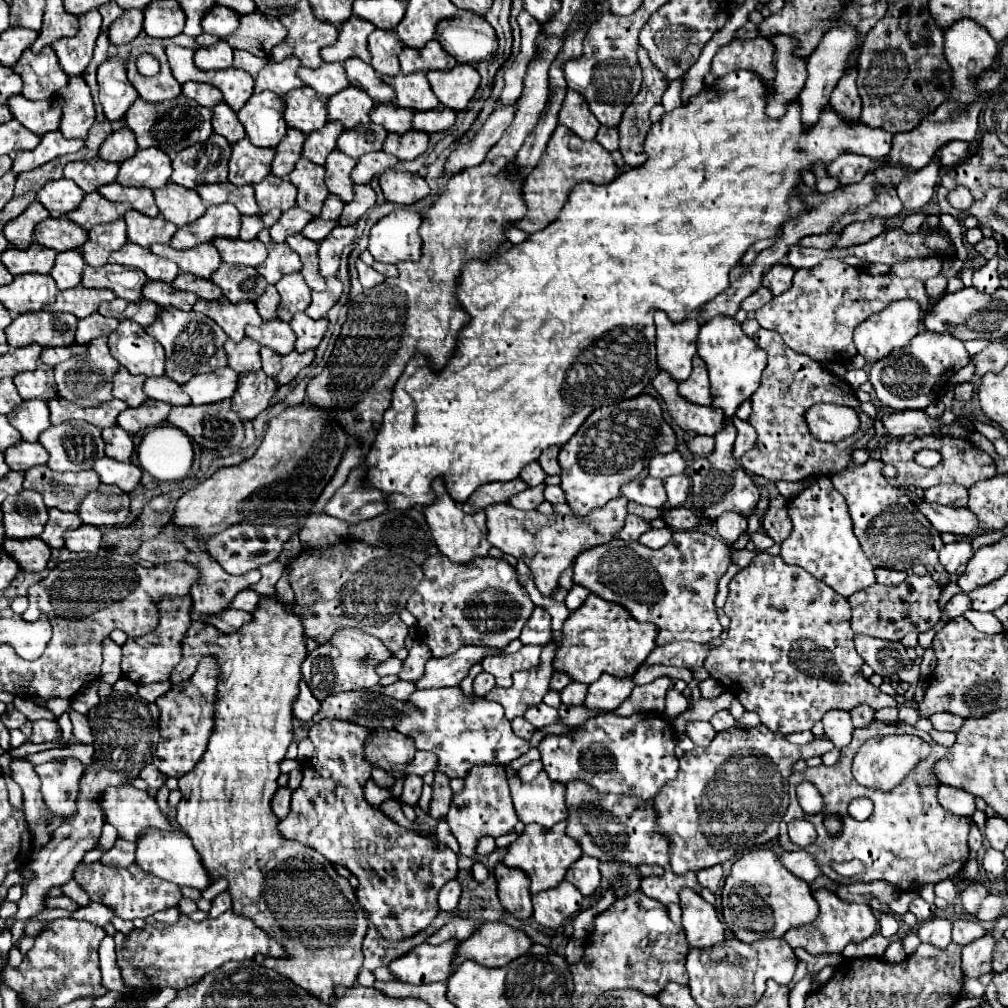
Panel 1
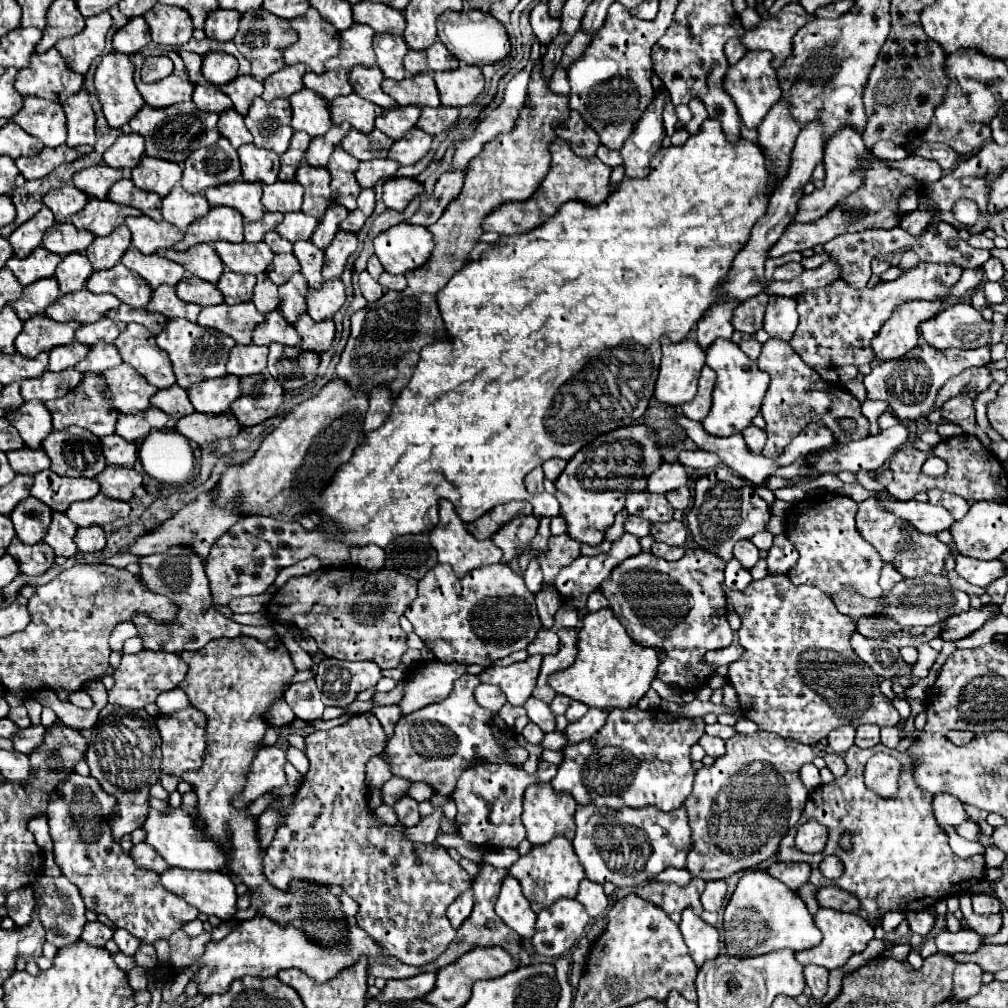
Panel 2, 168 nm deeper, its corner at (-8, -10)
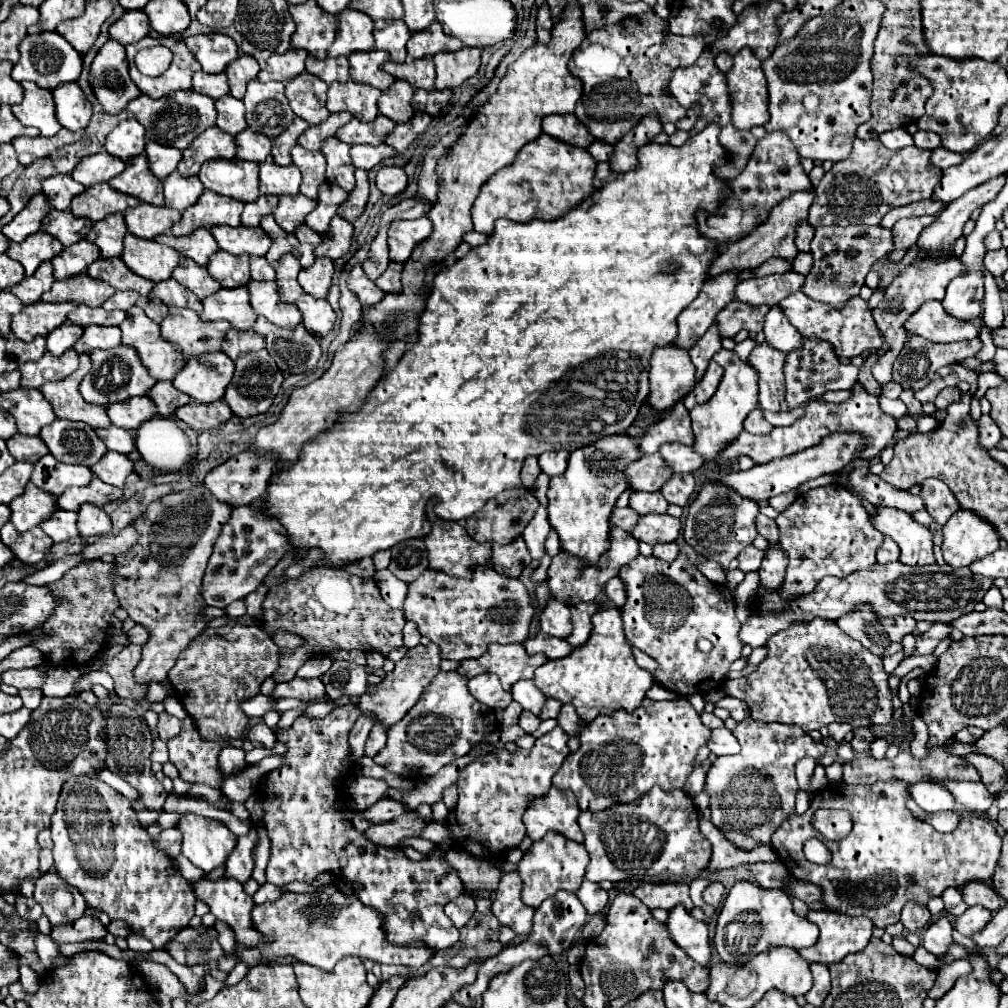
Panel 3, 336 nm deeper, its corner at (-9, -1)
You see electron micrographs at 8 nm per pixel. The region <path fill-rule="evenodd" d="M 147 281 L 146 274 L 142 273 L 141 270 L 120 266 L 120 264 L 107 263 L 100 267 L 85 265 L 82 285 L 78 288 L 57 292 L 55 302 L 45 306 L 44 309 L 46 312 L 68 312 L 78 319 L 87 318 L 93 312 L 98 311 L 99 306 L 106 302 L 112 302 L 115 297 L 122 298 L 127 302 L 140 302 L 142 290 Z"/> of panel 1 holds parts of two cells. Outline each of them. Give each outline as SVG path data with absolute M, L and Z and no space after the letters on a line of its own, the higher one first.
M107 263L100 267L85 265L82 287L107 289L127 302L140 302L148 278L141 270Z
M71 288L57 292L55 302L45 306L46 312L68 312L78 319L89 317L99 306L115 300L115 293L107 289Z

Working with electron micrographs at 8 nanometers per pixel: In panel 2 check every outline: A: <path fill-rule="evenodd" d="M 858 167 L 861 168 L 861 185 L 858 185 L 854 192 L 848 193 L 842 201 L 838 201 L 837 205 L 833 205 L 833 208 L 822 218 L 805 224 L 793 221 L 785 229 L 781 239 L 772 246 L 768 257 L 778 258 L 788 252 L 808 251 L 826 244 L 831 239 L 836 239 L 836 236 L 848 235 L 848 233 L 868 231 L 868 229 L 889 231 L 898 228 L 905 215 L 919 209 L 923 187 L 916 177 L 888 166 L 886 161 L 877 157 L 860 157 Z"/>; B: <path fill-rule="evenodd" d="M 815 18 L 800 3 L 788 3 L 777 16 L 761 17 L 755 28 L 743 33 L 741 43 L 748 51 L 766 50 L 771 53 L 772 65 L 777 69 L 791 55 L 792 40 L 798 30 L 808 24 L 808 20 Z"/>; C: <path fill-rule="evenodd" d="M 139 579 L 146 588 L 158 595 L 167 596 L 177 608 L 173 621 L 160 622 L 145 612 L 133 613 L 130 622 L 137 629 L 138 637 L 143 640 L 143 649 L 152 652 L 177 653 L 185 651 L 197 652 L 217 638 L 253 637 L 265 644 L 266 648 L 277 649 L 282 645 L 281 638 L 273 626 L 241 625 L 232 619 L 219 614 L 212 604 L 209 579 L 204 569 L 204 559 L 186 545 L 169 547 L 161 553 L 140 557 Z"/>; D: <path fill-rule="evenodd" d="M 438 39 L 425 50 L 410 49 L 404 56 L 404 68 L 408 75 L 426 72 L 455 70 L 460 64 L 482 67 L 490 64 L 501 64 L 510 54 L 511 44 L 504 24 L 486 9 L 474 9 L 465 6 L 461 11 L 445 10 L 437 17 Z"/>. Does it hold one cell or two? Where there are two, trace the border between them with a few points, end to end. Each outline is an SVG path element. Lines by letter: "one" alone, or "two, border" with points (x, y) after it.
A: one
B: one
C: one
D: two, border (437, 39), (448, 51), (461, 63)

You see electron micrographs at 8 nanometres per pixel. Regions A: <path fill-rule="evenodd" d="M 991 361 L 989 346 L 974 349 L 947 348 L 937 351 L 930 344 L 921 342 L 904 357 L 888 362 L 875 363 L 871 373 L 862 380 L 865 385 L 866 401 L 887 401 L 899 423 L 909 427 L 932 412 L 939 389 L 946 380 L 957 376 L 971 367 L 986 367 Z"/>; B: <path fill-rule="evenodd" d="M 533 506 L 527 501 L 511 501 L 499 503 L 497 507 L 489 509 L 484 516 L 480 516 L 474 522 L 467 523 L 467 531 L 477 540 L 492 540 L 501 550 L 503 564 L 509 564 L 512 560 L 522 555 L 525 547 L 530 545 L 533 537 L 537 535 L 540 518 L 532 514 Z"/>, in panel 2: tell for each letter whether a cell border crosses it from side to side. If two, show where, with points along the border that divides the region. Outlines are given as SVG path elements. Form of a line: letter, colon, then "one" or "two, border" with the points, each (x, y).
A: one
B: two, border (531, 514), (517, 515), (511, 518), (489, 538)

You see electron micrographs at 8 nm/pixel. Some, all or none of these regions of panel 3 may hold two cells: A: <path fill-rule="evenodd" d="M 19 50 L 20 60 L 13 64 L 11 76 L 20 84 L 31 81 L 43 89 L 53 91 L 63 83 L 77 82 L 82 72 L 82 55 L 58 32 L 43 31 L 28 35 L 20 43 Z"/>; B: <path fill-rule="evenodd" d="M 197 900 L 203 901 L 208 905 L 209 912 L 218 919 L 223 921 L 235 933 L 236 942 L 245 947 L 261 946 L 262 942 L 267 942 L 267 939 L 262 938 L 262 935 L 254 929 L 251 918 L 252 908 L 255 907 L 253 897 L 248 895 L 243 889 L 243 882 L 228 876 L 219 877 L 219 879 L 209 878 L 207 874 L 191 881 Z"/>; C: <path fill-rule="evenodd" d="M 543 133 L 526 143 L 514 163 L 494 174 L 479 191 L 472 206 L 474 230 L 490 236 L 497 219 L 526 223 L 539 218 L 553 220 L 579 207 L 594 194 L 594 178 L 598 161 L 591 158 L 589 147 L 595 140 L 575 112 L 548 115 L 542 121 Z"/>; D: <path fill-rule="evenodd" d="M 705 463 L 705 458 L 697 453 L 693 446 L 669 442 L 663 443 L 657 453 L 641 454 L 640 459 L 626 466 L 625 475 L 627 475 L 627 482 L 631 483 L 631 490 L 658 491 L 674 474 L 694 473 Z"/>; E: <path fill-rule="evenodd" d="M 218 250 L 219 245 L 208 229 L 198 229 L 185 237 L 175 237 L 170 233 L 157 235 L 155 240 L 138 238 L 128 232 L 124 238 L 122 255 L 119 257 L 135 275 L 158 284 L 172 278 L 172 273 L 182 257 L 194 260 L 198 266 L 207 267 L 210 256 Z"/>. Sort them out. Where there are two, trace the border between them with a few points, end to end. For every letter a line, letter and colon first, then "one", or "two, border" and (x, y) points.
A: one
B: one
C: two, border (543, 133), (546, 132), (559, 140), (578, 147), (582, 146), (586, 149)
D: two, border (659, 452), (665, 463), (675, 473)
E: two, border (155, 240), (168, 244), (181, 257)

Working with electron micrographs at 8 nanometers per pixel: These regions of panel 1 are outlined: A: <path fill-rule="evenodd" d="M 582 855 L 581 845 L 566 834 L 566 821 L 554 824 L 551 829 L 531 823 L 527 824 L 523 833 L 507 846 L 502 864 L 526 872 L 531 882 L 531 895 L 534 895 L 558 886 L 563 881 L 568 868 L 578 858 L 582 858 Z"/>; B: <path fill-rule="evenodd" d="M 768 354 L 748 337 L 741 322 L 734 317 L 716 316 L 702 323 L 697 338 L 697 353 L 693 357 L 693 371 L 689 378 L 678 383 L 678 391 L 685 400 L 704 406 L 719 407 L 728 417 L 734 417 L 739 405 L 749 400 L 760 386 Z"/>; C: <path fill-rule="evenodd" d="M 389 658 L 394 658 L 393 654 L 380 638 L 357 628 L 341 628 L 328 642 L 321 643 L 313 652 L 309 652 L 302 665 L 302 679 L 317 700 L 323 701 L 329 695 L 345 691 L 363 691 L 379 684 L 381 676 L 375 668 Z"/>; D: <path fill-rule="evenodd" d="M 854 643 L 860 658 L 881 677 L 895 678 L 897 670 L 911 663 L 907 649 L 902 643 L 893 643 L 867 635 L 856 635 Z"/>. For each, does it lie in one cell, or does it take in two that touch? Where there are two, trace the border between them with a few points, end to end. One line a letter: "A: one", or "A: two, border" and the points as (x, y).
A: one
B: two, border (698, 352), (706, 366), (710, 392), (712, 394), (712, 404)
C: one
D: one

